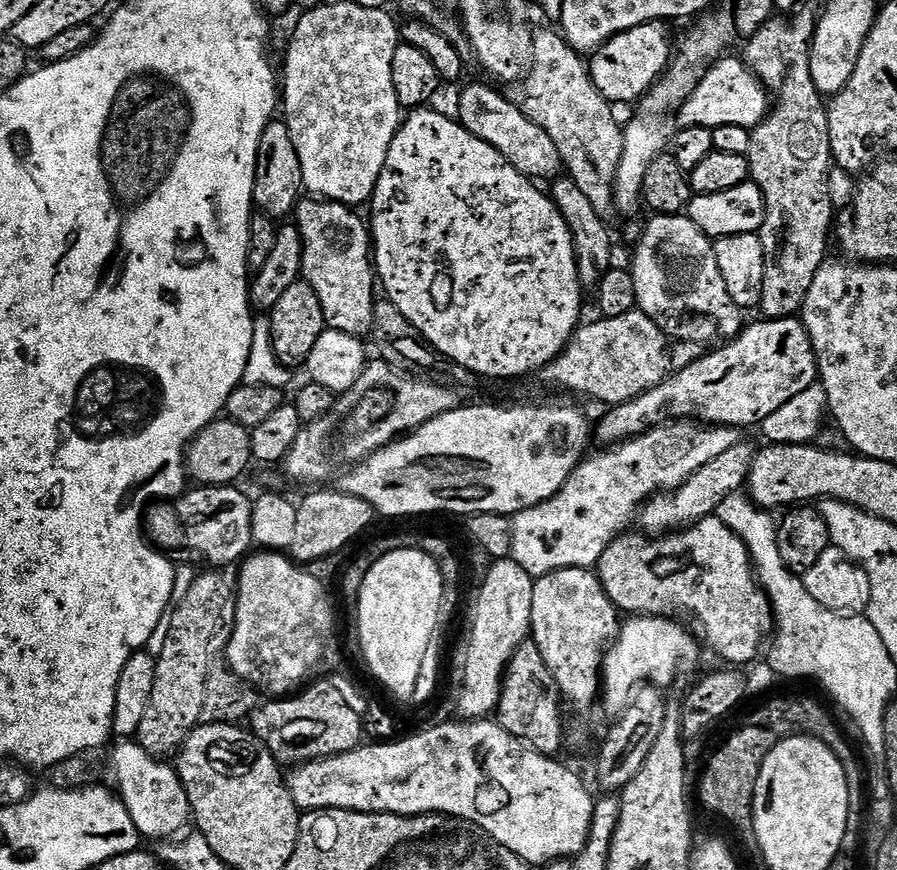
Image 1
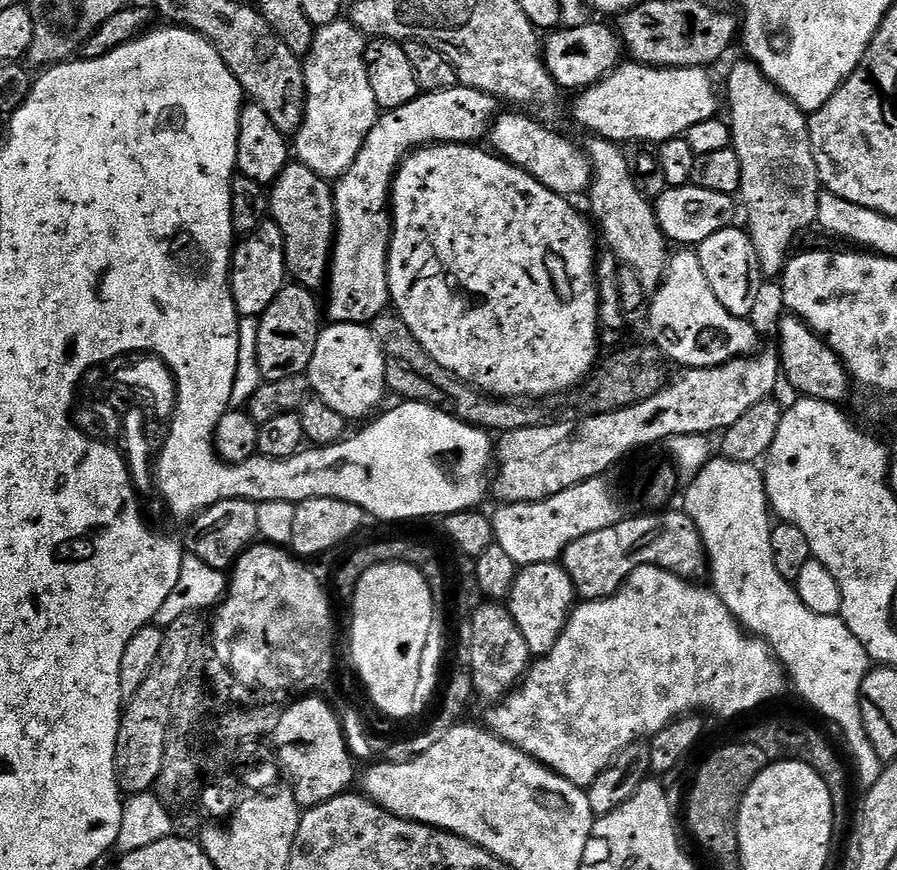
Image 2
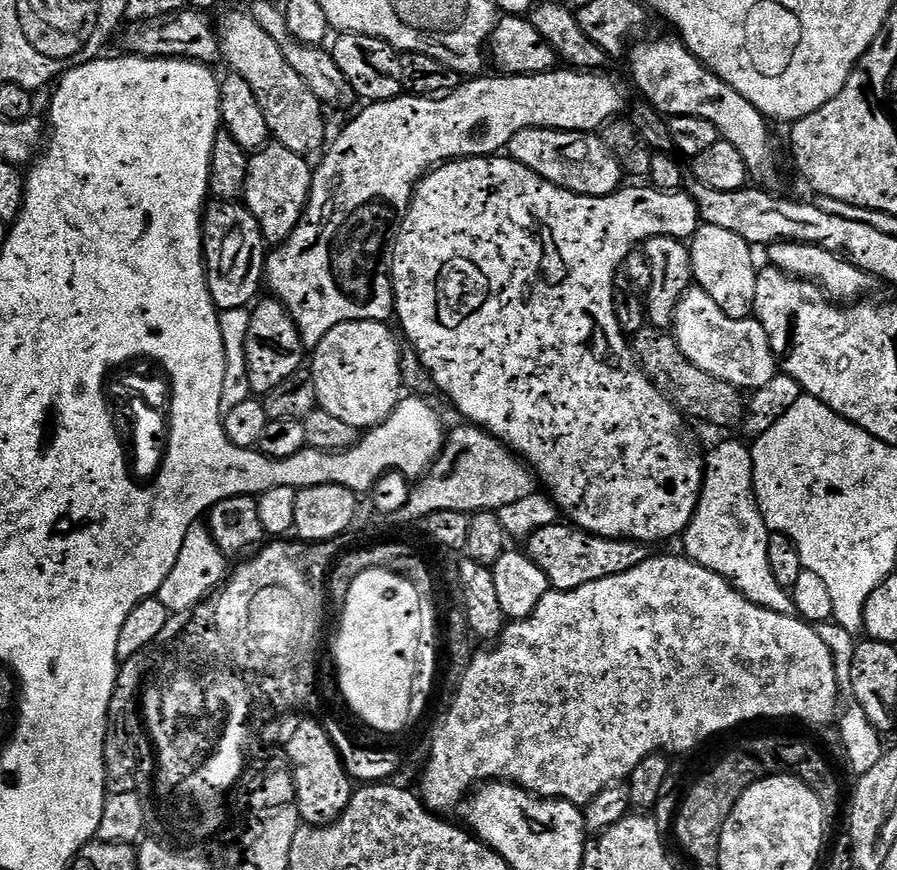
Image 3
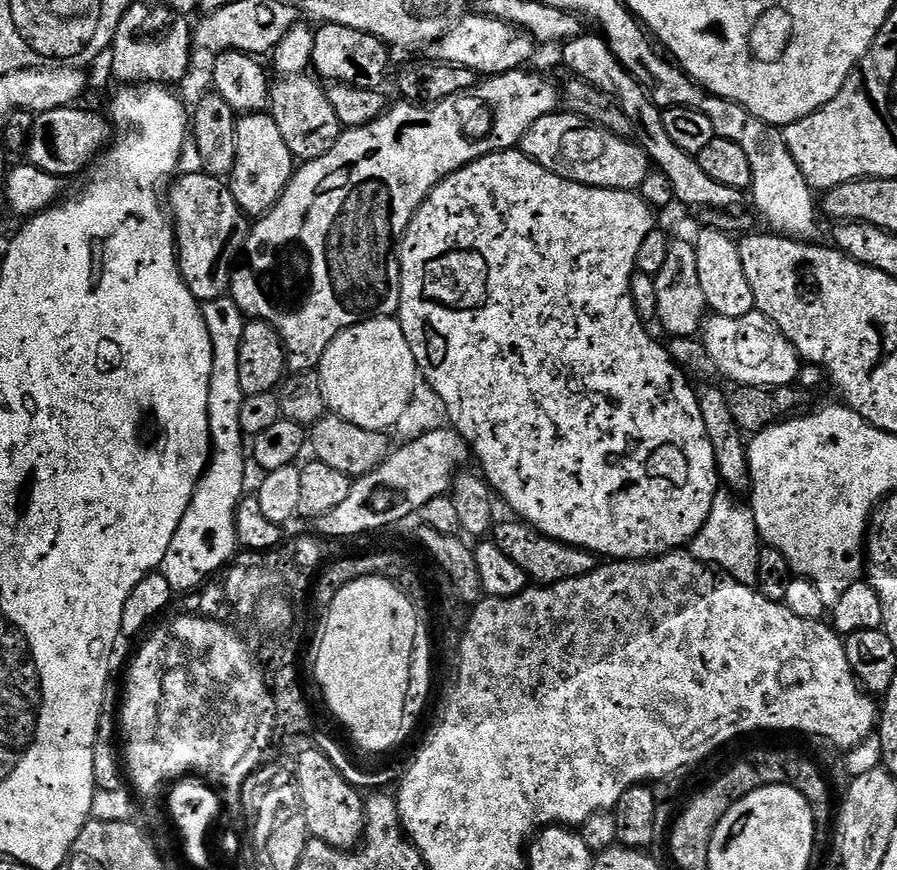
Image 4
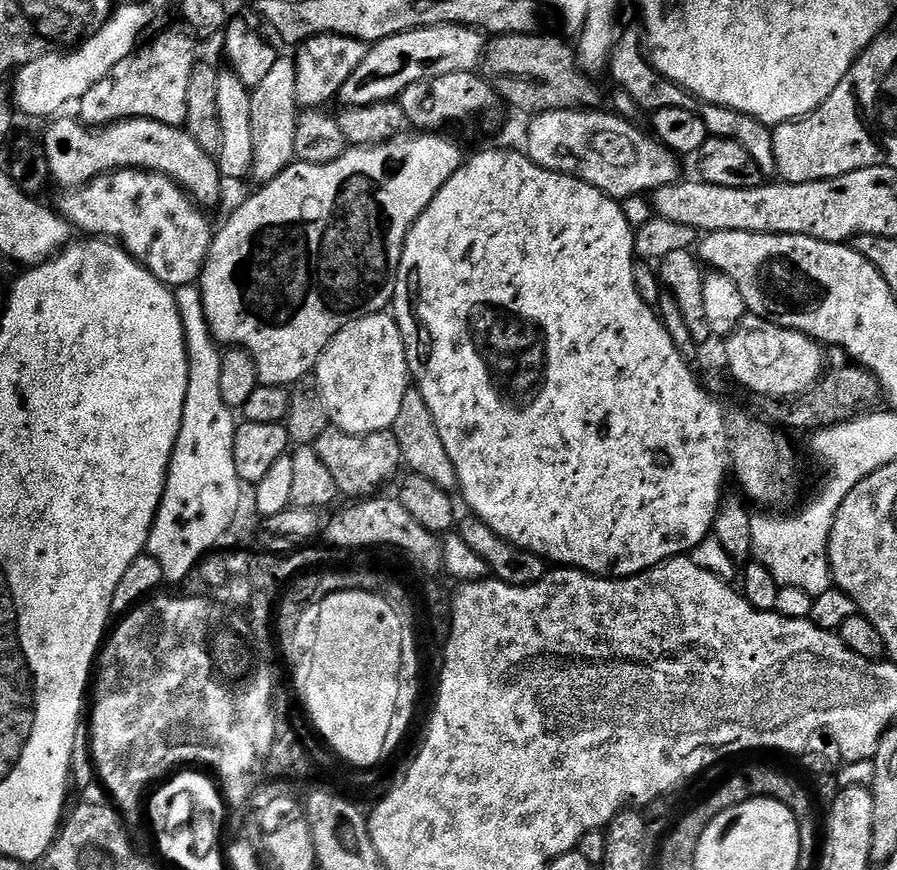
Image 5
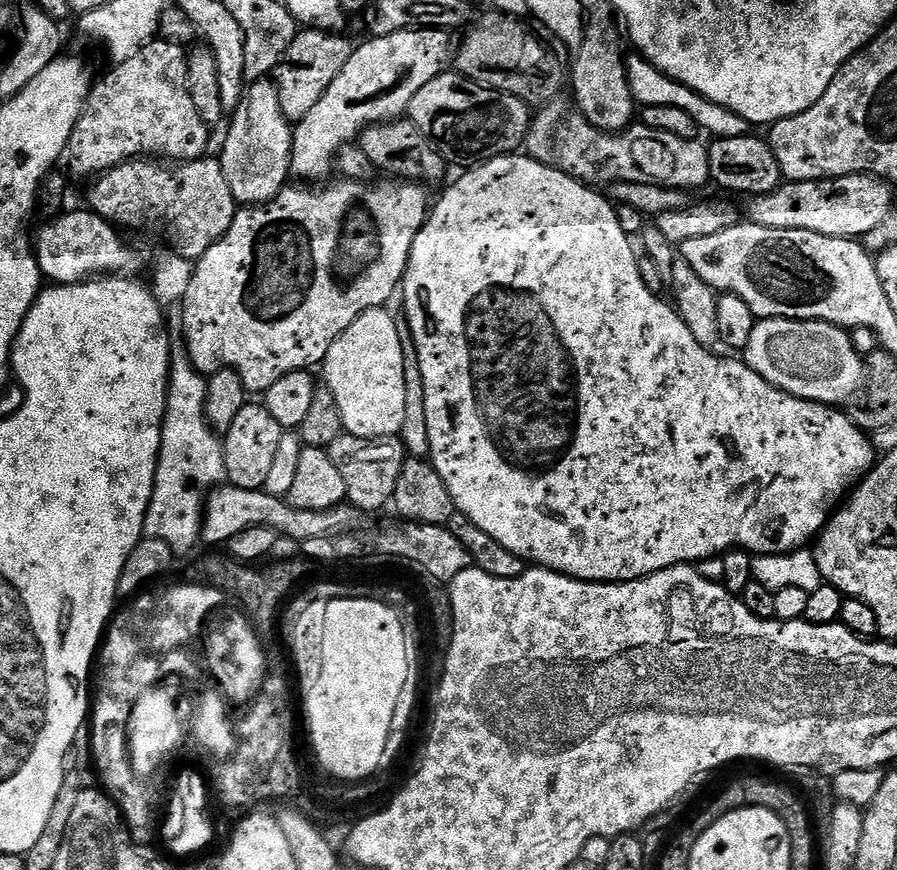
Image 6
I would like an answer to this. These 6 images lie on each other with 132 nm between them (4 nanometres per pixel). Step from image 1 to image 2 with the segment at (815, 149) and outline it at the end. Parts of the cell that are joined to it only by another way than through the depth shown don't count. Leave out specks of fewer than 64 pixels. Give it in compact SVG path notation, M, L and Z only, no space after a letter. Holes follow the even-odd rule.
M741 58L736 65L728 72L728 100L726 96L726 108L732 111L730 115L730 123L732 125L732 149L738 154L738 162L742 162L742 182L738 193L739 199L744 199L744 208L748 211L748 224L746 231L754 242L754 250L760 259L760 271L765 277L779 277L784 271L784 265L790 259L790 253L793 251L792 243L807 230L808 227L815 225L818 220L818 204L819 196L822 191L820 183L820 175L818 174L818 166L814 166L814 150L810 142L810 130L808 129L808 116L798 105L791 100L789 96L782 92L778 86L774 86L774 82L770 82L766 78L766 74L747 58Z

